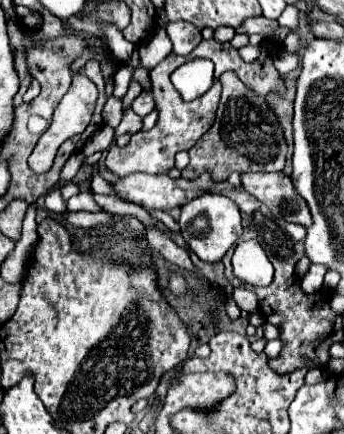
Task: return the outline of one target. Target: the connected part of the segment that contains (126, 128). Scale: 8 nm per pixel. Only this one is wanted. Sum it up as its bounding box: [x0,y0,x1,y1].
[115,107,141,137]

